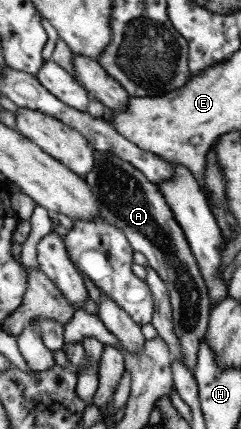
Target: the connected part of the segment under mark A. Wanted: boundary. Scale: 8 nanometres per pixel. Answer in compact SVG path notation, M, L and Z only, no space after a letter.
M97 152L97 164L87 181L99 200L102 218L121 229L133 249L146 257L149 265L169 289L175 318L174 328L177 336L180 336L184 365L193 373L211 319L211 300L204 274L192 252L184 228L176 219L172 205L168 203L159 184L149 180L141 169L124 157L117 156L116 152Z

